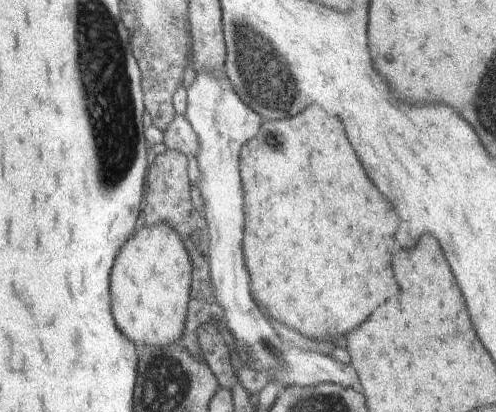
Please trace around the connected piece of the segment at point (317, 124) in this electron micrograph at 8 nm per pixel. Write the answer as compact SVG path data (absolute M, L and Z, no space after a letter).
M309 105L305 111L301 111L295 117L287 117L281 121L266 120L253 139L249 139L240 151L240 177L244 195L245 223L243 229L243 255L246 269L250 277L250 289L252 297L258 303L265 306L269 315L277 321L285 323L287 327L299 331L301 335L309 339L337 339L339 333L349 331L351 327L357 327L361 319L381 303L381 299L389 299L386 303L397 303L397 281L393 279L393 231L397 227L397 213L393 207L377 193L375 185L365 175L363 167L359 165L347 137L343 131L343 125L339 119L323 111L319 105Z

